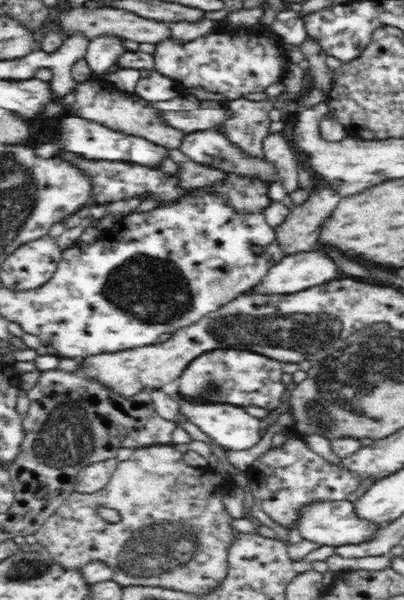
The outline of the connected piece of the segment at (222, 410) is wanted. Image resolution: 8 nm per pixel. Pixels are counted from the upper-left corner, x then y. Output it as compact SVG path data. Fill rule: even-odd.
M178 393L170 395L170 398L176 400L179 404L179 413L186 419L196 424L206 435L209 435L216 443L223 445L226 449L234 451L246 451L252 449L260 443L264 431L263 419L253 417L242 407L231 406L230 404L202 405L198 403L188 403Z

